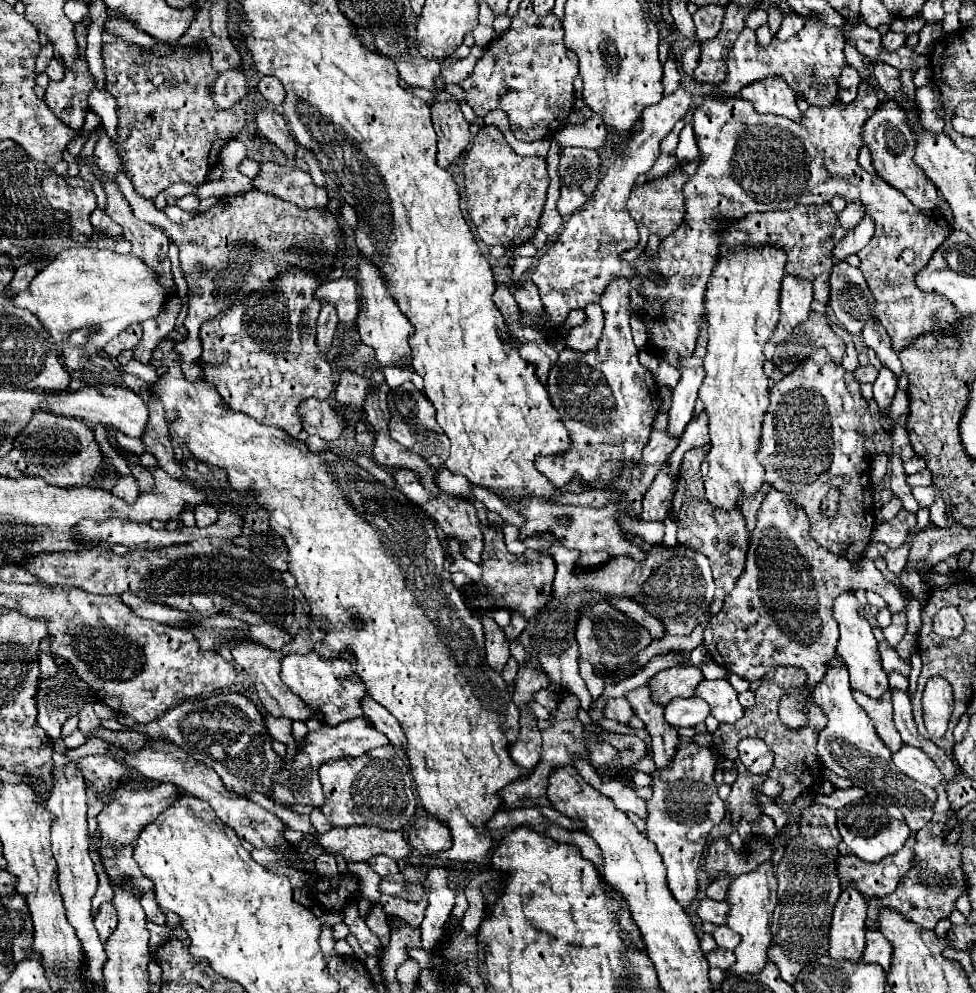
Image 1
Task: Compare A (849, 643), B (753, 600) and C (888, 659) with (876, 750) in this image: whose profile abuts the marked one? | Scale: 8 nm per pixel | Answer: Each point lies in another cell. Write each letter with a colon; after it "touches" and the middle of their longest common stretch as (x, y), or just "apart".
A: touches (846, 670)
B: touches (824, 675)
C: apart

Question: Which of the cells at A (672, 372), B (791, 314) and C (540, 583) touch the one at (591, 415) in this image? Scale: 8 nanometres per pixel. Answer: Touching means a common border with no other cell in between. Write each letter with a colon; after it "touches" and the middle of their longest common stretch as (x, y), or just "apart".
A: touches (655, 379)
B: apart
C: apart

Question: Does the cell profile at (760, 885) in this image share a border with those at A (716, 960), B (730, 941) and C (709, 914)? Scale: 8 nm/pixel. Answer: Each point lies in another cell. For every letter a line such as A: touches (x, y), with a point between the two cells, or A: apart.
A: touches (734, 961)
B: touches (737, 933)
C: touches (729, 910)

